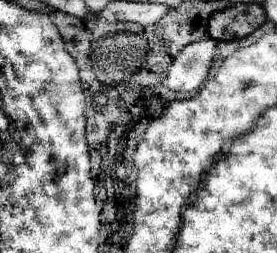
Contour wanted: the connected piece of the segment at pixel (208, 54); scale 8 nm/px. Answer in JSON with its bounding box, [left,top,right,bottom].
[167,38,217,92]

